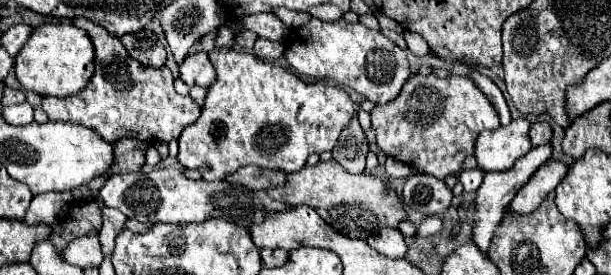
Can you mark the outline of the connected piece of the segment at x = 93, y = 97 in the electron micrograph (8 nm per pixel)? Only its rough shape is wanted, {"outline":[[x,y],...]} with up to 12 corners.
{"outline":[[78,17],[94,75],[44,97],[50,121],[102,139],[178,139],[200,115],[168,67],[144,67]]}

